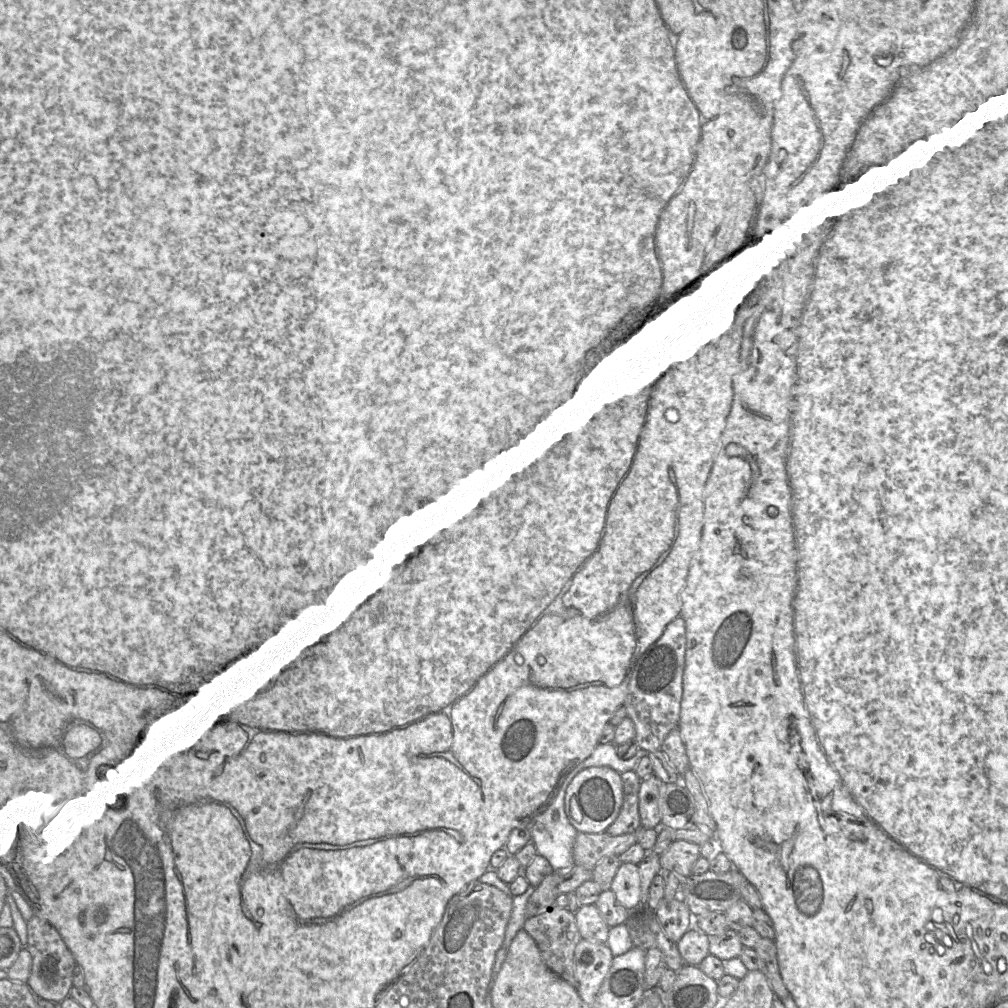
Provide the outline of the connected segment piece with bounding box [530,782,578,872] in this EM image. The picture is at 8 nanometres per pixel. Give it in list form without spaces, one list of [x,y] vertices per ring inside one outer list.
[[[566,782],[555,800],[530,825],[531,842],[538,855],[546,858],[556,872],[573,867],[573,846],[578,831],[571,825],[564,809]]]

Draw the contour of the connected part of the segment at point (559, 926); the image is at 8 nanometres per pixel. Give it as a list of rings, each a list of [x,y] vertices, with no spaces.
[[[552,907],[542,914],[527,918],[522,929],[534,939],[547,968],[577,988],[574,975],[574,951],[582,938],[576,925],[575,913],[571,913],[567,907]]]

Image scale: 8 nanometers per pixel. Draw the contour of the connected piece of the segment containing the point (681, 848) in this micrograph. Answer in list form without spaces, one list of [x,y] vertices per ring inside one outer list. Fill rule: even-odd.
[[[674,840],[660,856],[662,869],[674,872],[678,877],[689,877],[691,869],[700,857],[700,846],[684,840]]]

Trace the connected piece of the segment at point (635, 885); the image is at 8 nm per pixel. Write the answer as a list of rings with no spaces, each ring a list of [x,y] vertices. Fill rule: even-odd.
[[[622,863],[611,883],[610,889],[617,902],[626,909],[636,909],[640,904],[640,876],[638,867]]]

